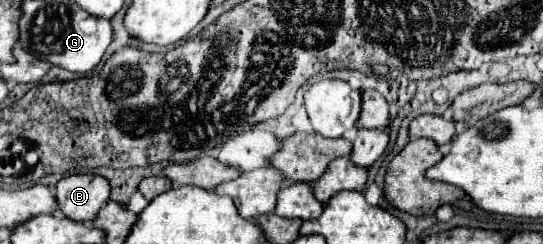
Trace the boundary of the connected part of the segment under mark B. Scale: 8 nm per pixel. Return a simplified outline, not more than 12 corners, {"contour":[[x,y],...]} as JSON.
{"contour":[[99,174],[57,182],[59,210],[77,222],[97,218],[111,184]]}

